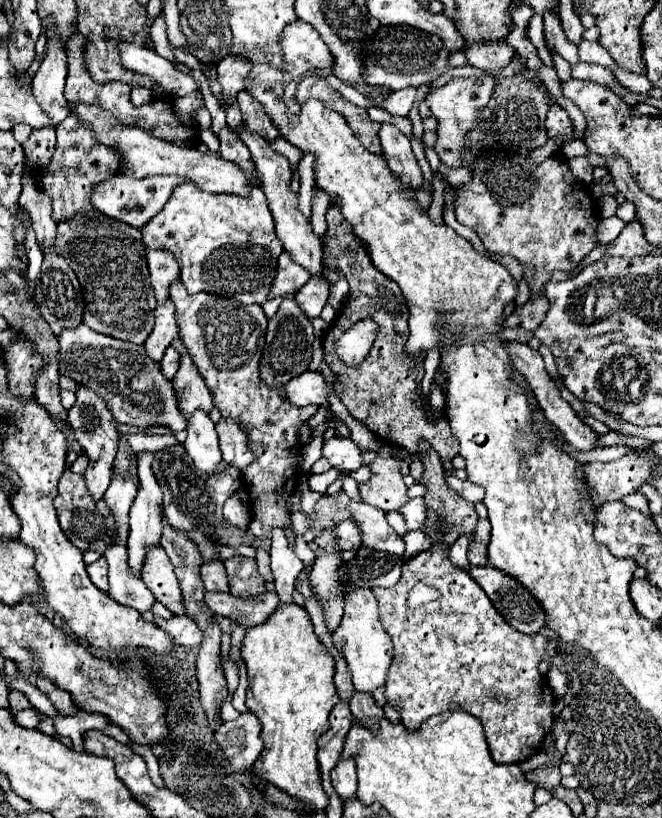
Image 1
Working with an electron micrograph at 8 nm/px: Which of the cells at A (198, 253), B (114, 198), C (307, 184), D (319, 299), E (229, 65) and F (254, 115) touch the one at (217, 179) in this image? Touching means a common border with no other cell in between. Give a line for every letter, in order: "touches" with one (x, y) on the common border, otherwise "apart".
A: touches (222, 192)
B: touches (153, 175)
C: apart
D: apart
E: apart
F: apart

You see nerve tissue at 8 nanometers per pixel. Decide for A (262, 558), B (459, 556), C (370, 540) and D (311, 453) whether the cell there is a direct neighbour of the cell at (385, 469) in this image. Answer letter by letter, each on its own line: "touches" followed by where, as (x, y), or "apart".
A: apart
B: apart
C: touches (373, 506)
D: apart

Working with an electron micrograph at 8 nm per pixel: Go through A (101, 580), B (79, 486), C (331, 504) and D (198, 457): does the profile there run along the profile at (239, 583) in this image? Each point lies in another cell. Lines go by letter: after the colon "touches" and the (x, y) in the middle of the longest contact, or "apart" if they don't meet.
A: apart
B: apart
C: apart
D: apart

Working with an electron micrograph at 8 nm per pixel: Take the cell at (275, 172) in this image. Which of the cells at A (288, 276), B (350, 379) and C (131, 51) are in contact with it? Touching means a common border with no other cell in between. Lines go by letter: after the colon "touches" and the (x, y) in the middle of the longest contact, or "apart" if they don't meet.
A: touches (298, 262)
B: touches (322, 252)
C: apart

